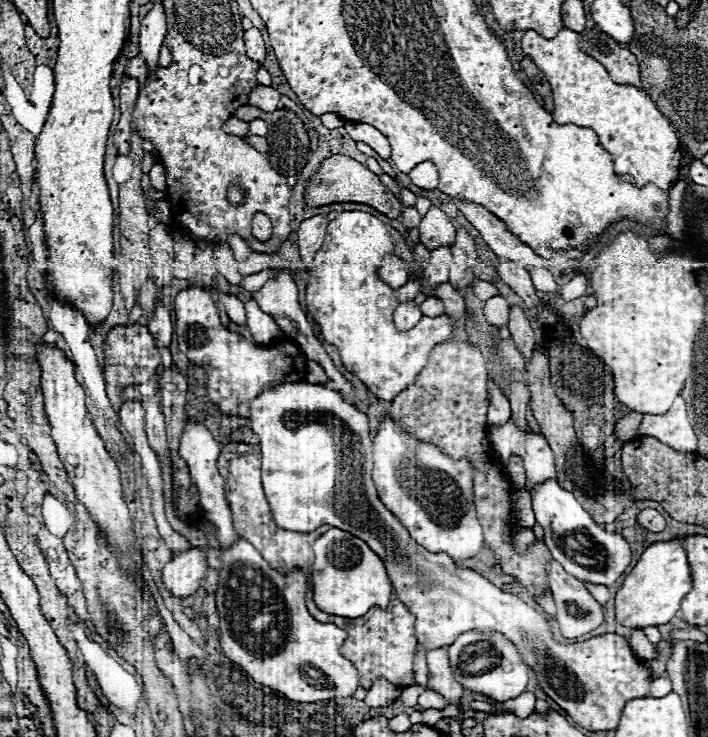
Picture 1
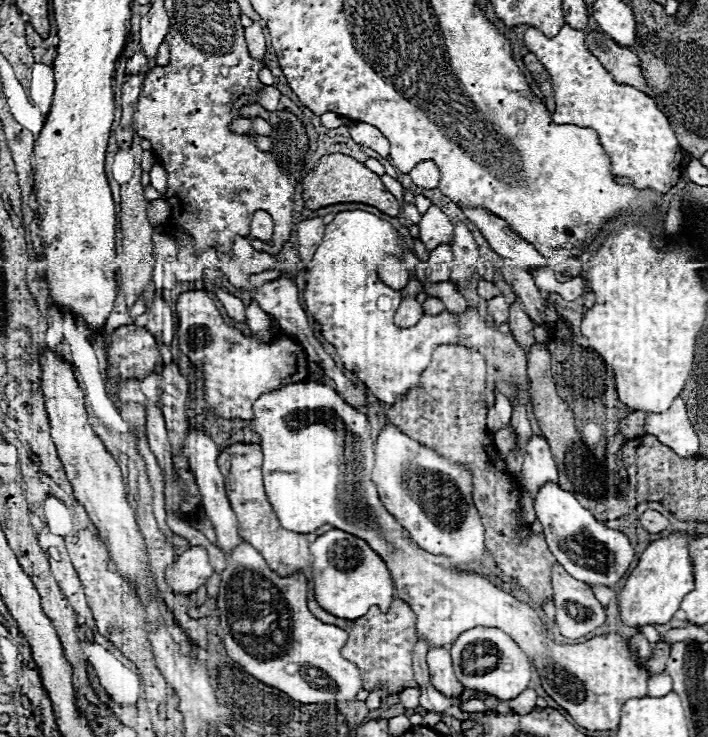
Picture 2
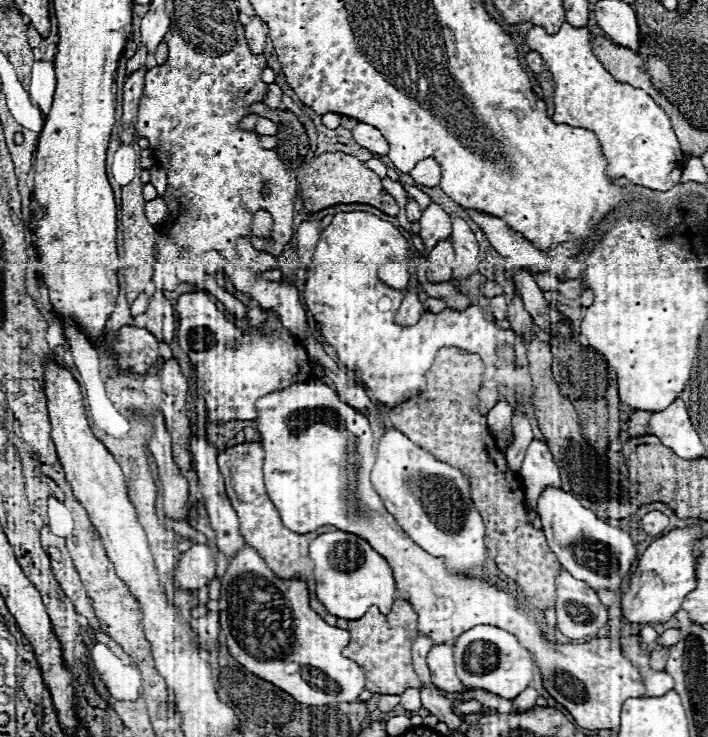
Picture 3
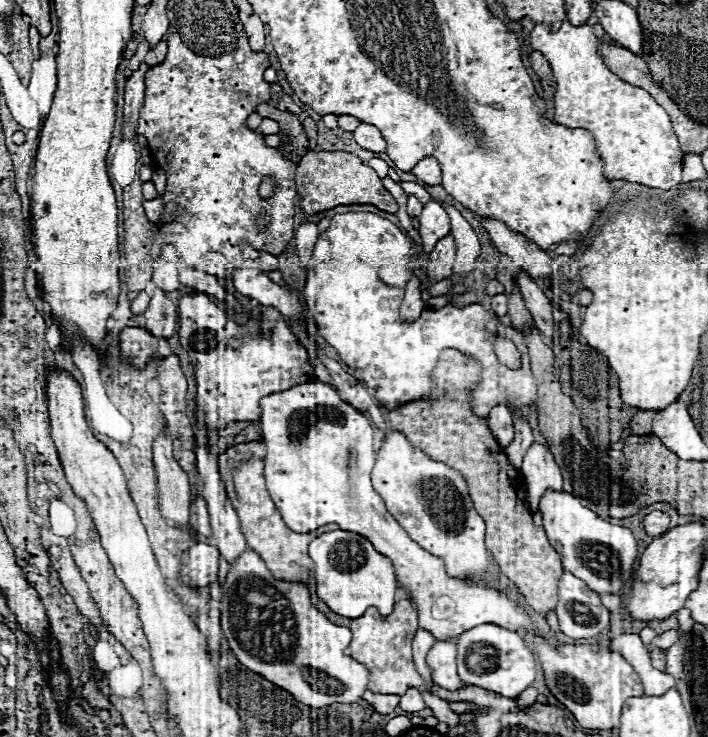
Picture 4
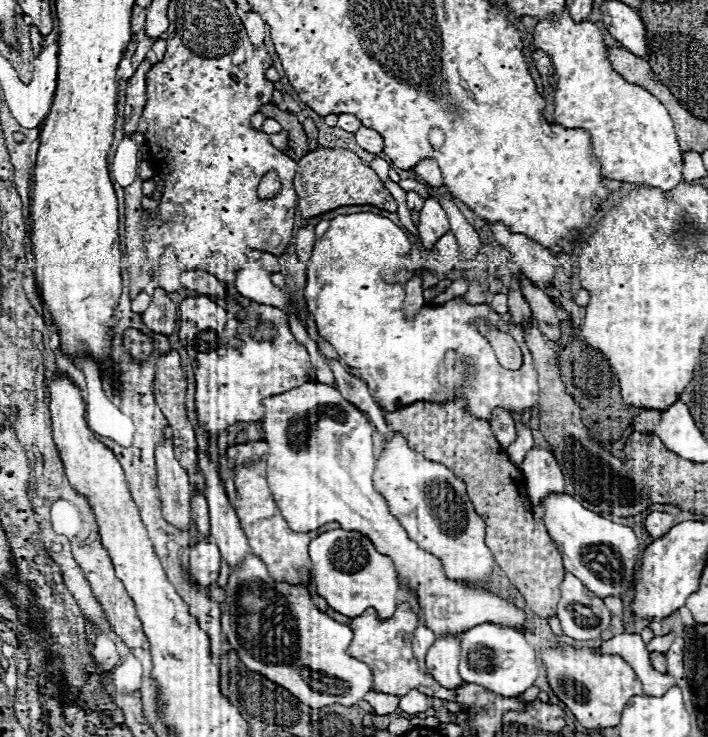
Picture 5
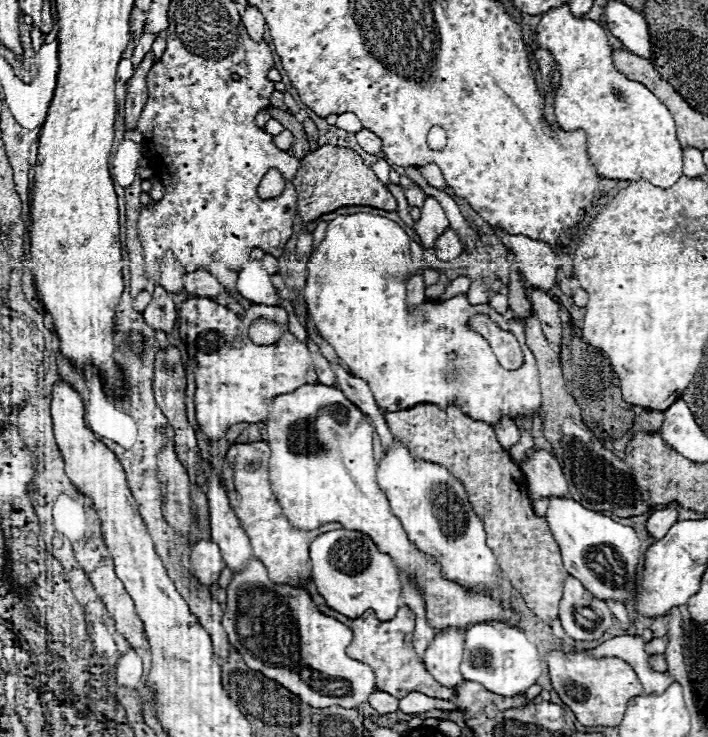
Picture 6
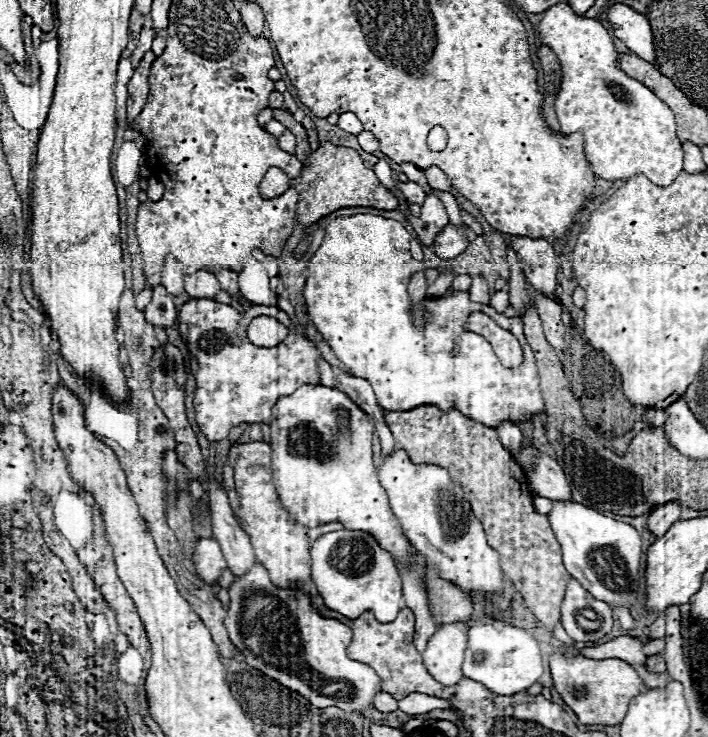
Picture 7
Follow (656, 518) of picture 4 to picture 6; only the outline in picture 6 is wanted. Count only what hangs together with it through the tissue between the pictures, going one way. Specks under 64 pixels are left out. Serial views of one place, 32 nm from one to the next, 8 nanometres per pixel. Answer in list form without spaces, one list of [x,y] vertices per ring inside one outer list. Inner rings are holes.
[[[672,508],[652,512],[650,518],[648,518],[648,522],[646,522],[648,532],[650,532],[654,538],[662,538],[662,536],[668,532],[668,528],[678,520],[676,514],[678,514],[678,512],[672,510]]]

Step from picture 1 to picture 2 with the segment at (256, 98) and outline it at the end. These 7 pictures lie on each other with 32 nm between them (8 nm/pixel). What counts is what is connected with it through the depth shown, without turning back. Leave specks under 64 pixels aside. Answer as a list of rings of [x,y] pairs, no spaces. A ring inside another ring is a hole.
[[[266,86],[262,92],[260,92],[260,96],[258,96],[258,100],[256,100],[256,104],[260,104],[260,106],[264,106],[266,110],[276,110],[278,108],[278,102],[280,102],[280,90],[276,88],[276,86]]]

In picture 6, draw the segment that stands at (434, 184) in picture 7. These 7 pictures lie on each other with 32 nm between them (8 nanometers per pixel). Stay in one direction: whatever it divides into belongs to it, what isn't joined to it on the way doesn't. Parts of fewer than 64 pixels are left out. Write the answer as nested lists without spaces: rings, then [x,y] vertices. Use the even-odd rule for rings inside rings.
[[[436,164],[418,166],[418,170],[422,172],[422,176],[426,178],[426,182],[428,182],[430,186],[434,186],[434,188],[438,188],[438,190],[448,188],[448,184],[446,184],[446,180],[444,180],[444,176],[442,176],[442,172],[440,172],[440,168],[438,168]]]

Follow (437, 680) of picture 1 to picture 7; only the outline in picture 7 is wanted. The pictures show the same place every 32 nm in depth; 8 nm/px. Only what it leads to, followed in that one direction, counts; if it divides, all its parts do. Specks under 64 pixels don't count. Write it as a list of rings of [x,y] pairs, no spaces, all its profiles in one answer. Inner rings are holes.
[[[442,624],[432,634],[422,654],[428,672],[444,686],[456,684],[462,678],[462,662],[466,646],[468,646],[468,624]]]

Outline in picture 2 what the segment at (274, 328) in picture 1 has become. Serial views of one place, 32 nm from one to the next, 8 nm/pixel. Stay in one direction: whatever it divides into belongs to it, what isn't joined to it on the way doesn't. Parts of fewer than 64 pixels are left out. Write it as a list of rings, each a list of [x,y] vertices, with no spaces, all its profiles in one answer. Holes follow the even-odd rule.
[[[252,302],[252,304],[246,308],[246,318],[248,318],[246,322],[248,322],[250,330],[252,330],[256,336],[268,340],[268,338],[274,334],[274,330],[270,328],[270,316],[268,316],[256,302]]]

